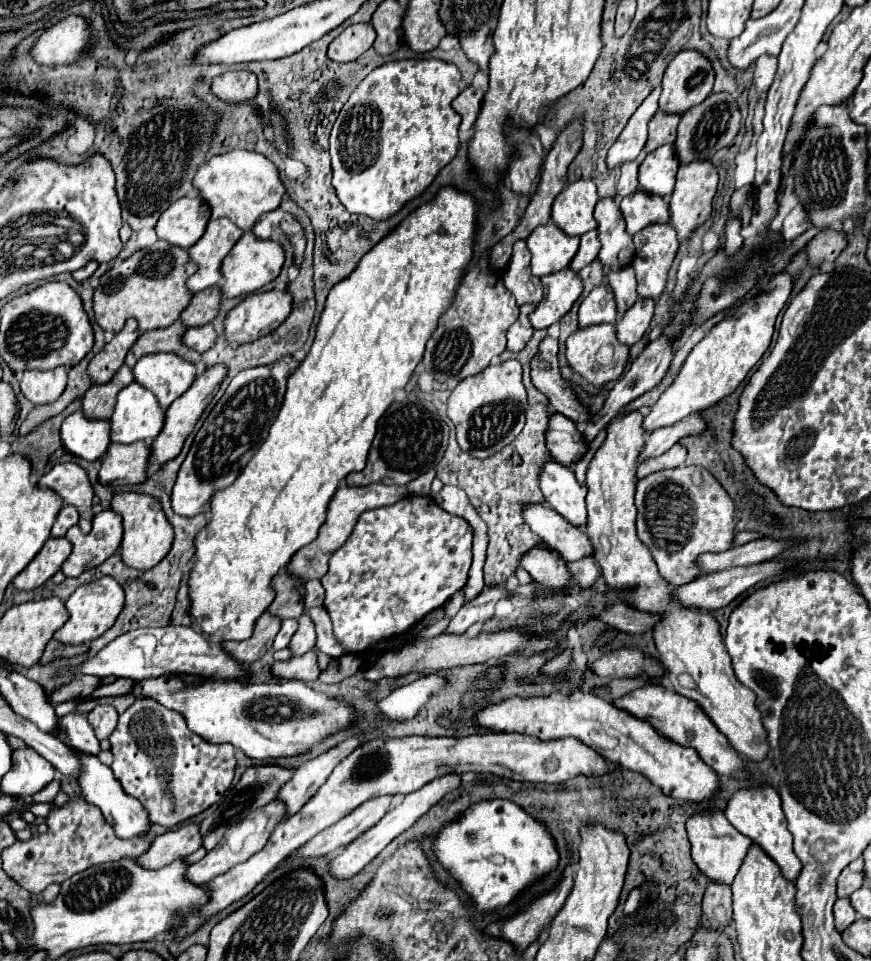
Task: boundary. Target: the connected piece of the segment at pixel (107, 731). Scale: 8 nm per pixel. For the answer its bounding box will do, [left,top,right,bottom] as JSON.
[88,704,118,740]

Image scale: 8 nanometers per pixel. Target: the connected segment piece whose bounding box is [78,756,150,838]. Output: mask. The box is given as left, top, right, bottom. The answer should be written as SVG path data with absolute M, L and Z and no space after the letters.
M82 756L82 776L78 776L78 786L84 800L102 810L104 818L112 824L120 838L134 838L142 832L148 832L150 820L144 806L126 792L122 792L122 784L118 784L118 778L114 778L112 768L102 764L96 756Z

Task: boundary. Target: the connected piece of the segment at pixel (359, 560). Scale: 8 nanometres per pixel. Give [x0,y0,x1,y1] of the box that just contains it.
[320,496,472,654]

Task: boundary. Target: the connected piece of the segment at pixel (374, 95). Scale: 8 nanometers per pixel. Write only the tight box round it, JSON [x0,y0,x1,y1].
[330,58,460,220]

